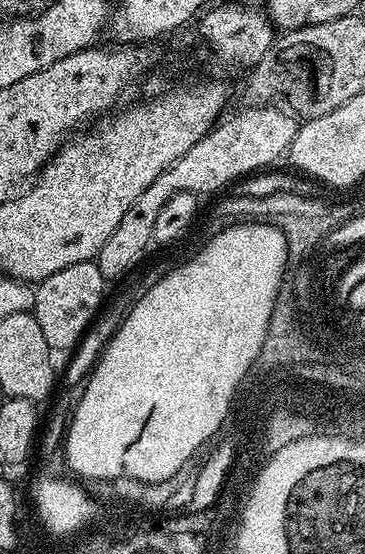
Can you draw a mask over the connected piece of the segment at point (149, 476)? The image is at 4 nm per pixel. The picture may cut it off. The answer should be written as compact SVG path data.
M235 222L205 242L207 244L187 264L182 264L179 268L172 269L167 276L160 277L134 305L129 305L118 331L103 349L102 355L81 389L82 397L74 408L74 417L68 420L68 427L65 429L64 464L71 473L74 471L76 475L83 476L86 480L105 480L105 482L122 477L136 479L142 483L164 482L180 471L185 463L195 459L194 451L205 440L219 435L225 416L229 412L226 400L230 400L230 392L234 392L234 384L238 384L242 368L250 364L250 356L254 356L254 352L258 352L259 345L262 344L262 328L266 327L266 316L270 316L270 296L274 296L274 284L278 284L283 256L288 246L285 234L270 222Z

